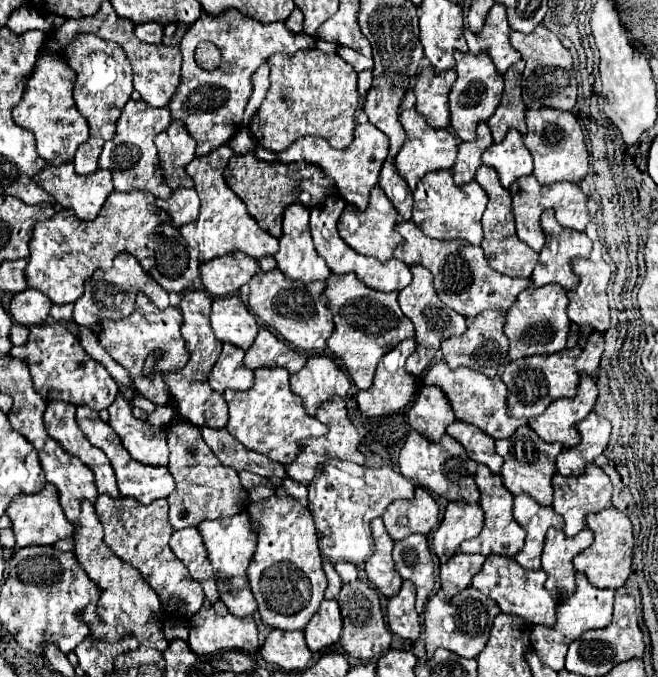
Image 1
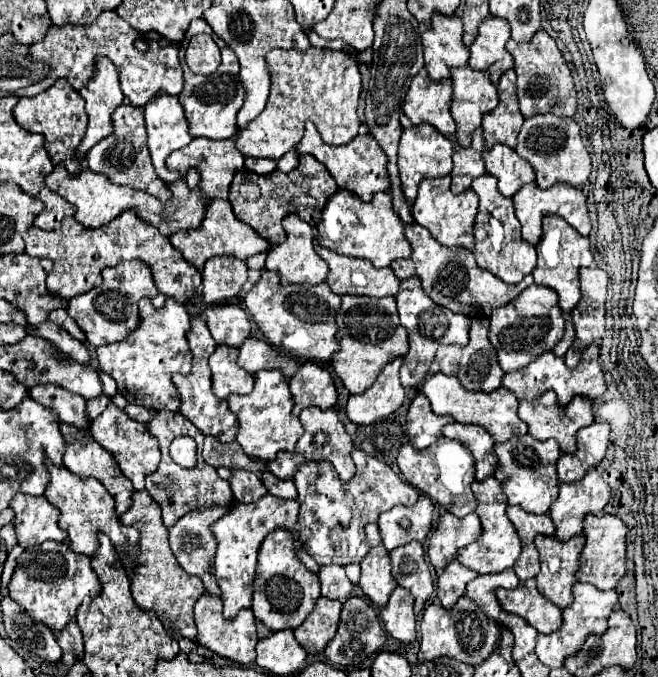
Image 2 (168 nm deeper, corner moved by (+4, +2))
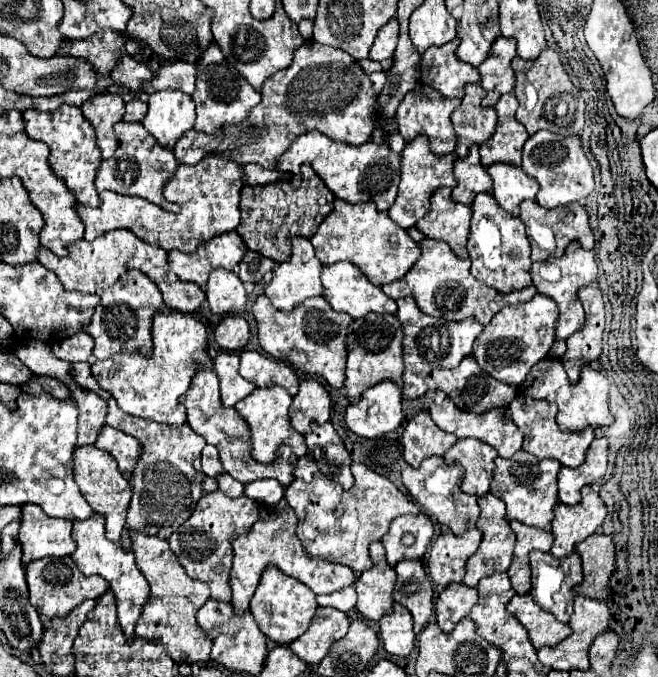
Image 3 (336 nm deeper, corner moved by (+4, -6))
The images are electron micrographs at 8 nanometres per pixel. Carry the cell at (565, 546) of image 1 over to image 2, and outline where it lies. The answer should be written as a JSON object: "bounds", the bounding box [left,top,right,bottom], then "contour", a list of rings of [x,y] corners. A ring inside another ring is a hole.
{"bounds":[535,535,585,609],"contour":[[[537,535],[535,545],[539,549],[539,557],[541,557],[541,571],[537,575],[537,589],[543,597],[547,597],[553,605],[557,605],[559,609],[567,607],[573,603],[573,581],[575,581],[575,571],[579,569],[579,555],[583,551],[585,545],[585,537],[583,535],[575,535],[569,541],[559,541],[557,537],[549,537],[549,535]]]}

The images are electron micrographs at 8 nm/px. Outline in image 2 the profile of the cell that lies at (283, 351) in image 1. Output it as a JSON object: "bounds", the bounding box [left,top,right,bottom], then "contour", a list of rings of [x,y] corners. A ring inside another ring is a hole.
{"bounds":[237,337,301,377],"contour":[[[249,337],[239,349],[237,365],[251,375],[255,375],[261,369],[281,369],[285,377],[291,377],[301,367],[301,361],[279,353],[275,347],[271,347],[263,339]]]}

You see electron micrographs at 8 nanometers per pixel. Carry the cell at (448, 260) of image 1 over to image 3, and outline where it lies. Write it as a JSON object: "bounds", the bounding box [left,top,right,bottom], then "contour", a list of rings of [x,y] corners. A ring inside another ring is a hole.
{"bounds":[383,239,537,325],"contour":[[[423,239],[419,243],[421,247],[421,257],[415,263],[415,267],[399,281],[399,283],[387,283],[383,285],[383,293],[391,299],[401,299],[401,297],[413,297],[417,307],[431,317],[441,317],[447,321],[461,321],[465,317],[473,317],[479,323],[487,325],[493,315],[503,309],[505,305],[519,305],[525,301],[531,301],[531,297],[537,293],[533,285],[519,289],[515,293],[499,293],[493,287],[477,283],[473,275],[469,273],[471,261],[469,259],[459,259],[451,247],[443,241],[437,239]]]}

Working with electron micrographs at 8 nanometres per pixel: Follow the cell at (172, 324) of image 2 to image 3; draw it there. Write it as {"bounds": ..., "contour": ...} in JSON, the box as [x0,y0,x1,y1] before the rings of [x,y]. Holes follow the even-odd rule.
{"bounds":[91,313,211,425],"contour":[[[157,313],[153,319],[153,355],[143,357],[139,353],[119,353],[115,357],[97,361],[91,365],[91,373],[109,391],[119,407],[135,417],[151,419],[155,423],[181,425],[187,421],[185,407],[179,405],[179,397],[189,389],[191,377],[199,369],[211,367],[207,345],[207,329],[201,321],[183,313]]]}

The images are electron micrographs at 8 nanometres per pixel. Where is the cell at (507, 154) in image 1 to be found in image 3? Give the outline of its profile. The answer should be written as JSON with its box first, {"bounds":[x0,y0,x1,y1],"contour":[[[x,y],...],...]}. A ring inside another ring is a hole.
{"bounds":[487,163,539,217],"contour":[[[495,163],[487,167],[487,173],[493,179],[493,197],[497,203],[511,213],[513,217],[519,215],[519,205],[525,199],[535,199],[539,183],[531,179],[521,167],[511,167],[505,163]]]}

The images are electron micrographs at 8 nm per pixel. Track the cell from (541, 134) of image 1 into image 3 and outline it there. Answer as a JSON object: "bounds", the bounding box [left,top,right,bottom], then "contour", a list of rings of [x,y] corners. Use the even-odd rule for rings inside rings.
{"bounds":[521,131,595,209],"contour":[[[539,131],[537,135],[531,135],[523,147],[521,169],[527,175],[531,175],[533,179],[537,179],[539,193],[537,193],[535,201],[545,209],[555,209],[559,205],[569,205],[569,203],[581,201],[595,187],[593,167],[591,167],[589,159],[585,157],[581,139],[577,135],[567,137],[567,139],[563,139],[561,135],[549,133],[549,131]]]}

